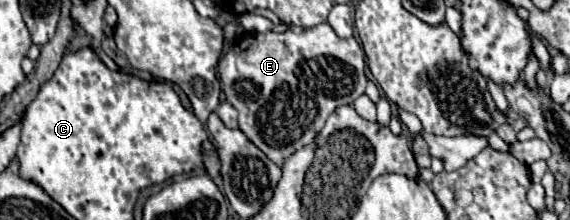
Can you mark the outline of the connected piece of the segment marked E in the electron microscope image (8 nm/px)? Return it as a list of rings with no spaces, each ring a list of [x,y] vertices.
[[[327,23],[303,33],[247,33],[219,59],[219,79],[227,101],[239,111],[239,129],[281,167],[291,153],[313,143],[317,133],[323,129],[325,119],[337,107],[351,105],[359,95],[363,95],[367,83],[365,53],[353,37],[339,39]]]

